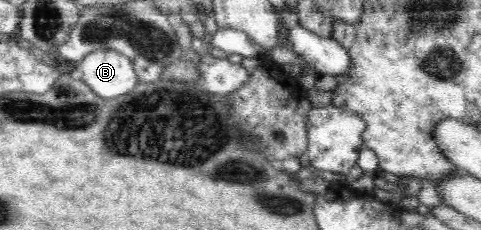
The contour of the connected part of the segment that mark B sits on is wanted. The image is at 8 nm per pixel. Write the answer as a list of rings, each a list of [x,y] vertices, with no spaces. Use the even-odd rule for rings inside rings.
[[[115,50],[92,51],[78,63],[80,79],[102,98],[129,93],[139,81],[132,60]]]

